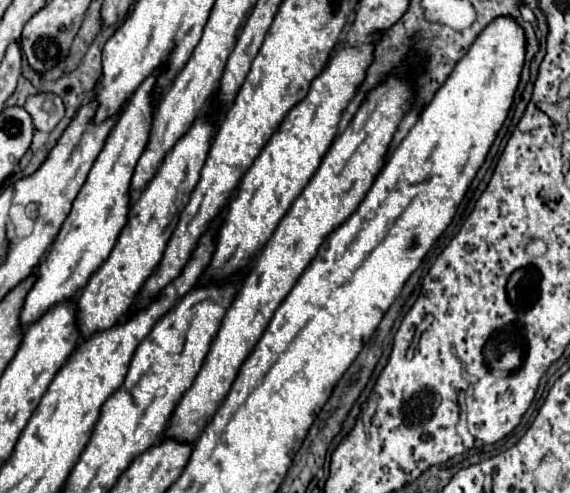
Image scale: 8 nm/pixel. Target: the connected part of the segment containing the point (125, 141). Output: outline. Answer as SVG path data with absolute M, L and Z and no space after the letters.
M149 75L149 79L141 83L141 87L133 93L129 103L125 105L123 115L119 117L117 125L107 137L105 147L99 153L93 169L89 171L85 185L81 187L77 199L73 201L73 209L65 219L57 239L53 241L51 251L39 263L37 267L39 279L29 291L25 307L21 311L23 325L37 321L55 303L75 297L81 291L81 287L87 285L89 277L97 271L97 267L109 257L113 243L117 243L117 235L121 233L121 227L125 227L125 219L129 215L133 171L137 159L143 155L149 143L149 133L155 113L155 107L149 107L149 91L153 91L153 83L157 83L157 75Z

